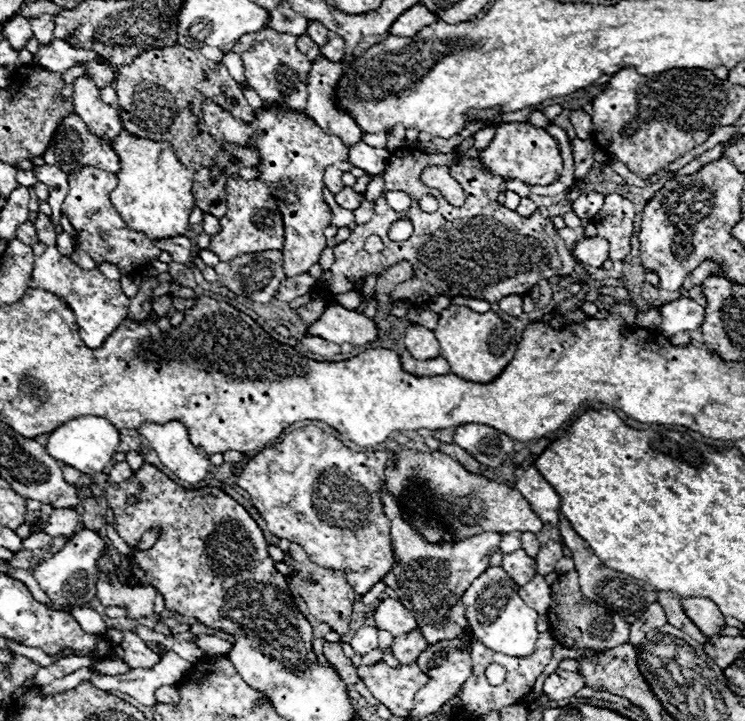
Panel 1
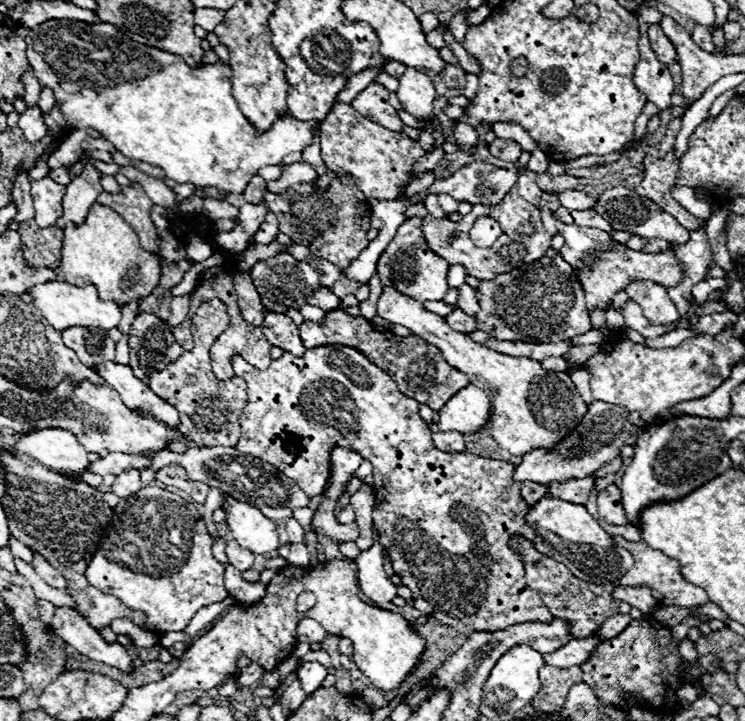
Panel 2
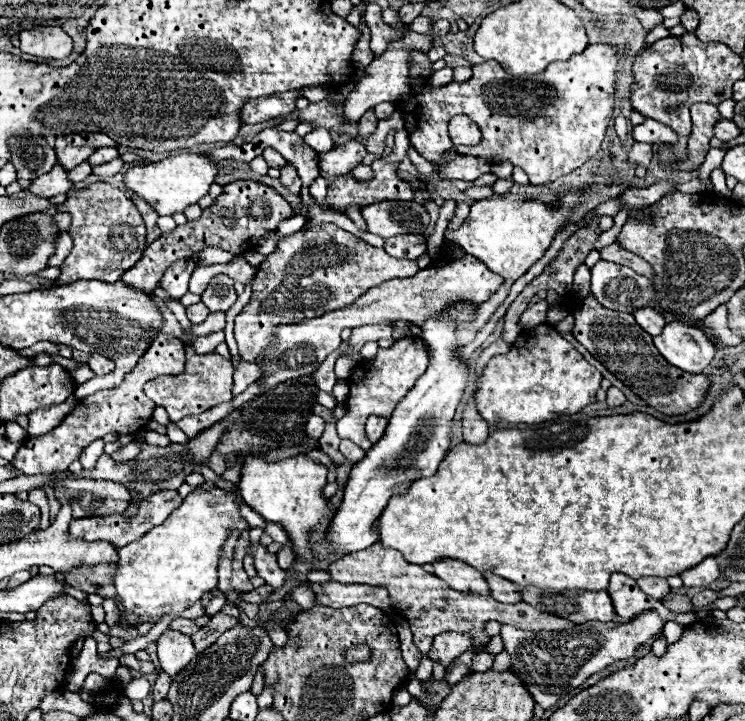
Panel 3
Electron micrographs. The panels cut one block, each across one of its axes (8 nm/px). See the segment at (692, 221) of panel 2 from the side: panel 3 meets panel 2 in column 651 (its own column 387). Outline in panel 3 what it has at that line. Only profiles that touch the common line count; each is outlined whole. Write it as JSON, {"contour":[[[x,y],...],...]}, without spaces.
{"contour":[[[378,158],[372,162],[372,182],[356,182],[350,174],[340,176],[328,190],[324,210],[346,210],[352,202],[368,206],[380,200],[414,200],[414,190],[394,172],[394,162]]]}

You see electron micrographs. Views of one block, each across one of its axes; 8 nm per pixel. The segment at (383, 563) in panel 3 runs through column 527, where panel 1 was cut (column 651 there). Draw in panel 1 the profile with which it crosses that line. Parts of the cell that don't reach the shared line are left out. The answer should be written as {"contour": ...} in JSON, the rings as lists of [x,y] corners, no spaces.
{"contour":[[[658,602],[650,604],[644,614],[630,626],[630,644],[640,644],[644,640],[644,636],[654,630],[654,628],[660,628],[666,624],[666,616],[664,616],[664,610]]]}

